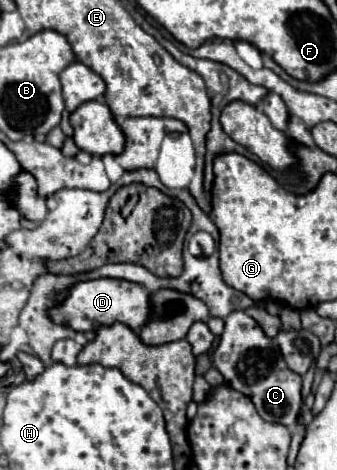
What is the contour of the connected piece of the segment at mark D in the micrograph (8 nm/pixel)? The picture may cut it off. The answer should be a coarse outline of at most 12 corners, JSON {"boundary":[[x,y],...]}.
{"boundary":[[125,279],[69,287],[49,319],[73,331],[115,321],[139,329],[149,291]]}

